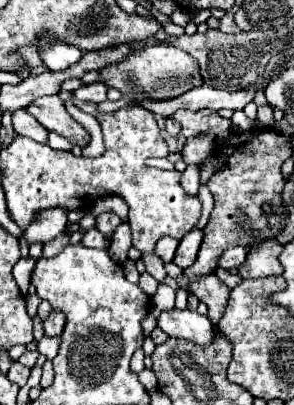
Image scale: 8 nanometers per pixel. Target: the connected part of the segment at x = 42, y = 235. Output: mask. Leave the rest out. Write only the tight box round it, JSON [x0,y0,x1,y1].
[23,208,67,244]

